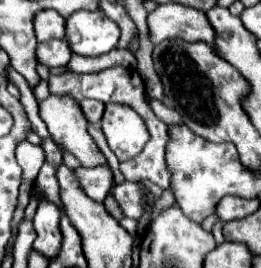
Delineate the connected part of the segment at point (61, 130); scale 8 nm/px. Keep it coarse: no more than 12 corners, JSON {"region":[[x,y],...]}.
{"region":[[50,94],[40,118],[82,168],[106,158],[86,130],[80,106]]}

